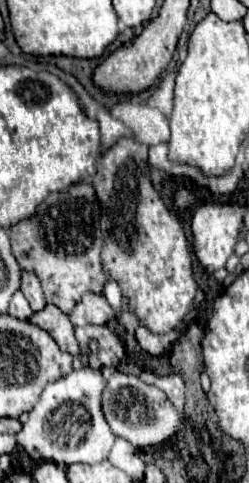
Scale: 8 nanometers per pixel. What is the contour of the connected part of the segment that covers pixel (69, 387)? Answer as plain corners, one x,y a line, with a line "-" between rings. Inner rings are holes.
84,365
70,371
62,379
48,383
30,411
28,421
22,425
22,431
16,433
16,441
24,451
34,459
46,459
60,465
72,463
100,463
108,459
108,453
114,445
114,433
110,431
102,415
102,393
106,389
106,379
100,369

